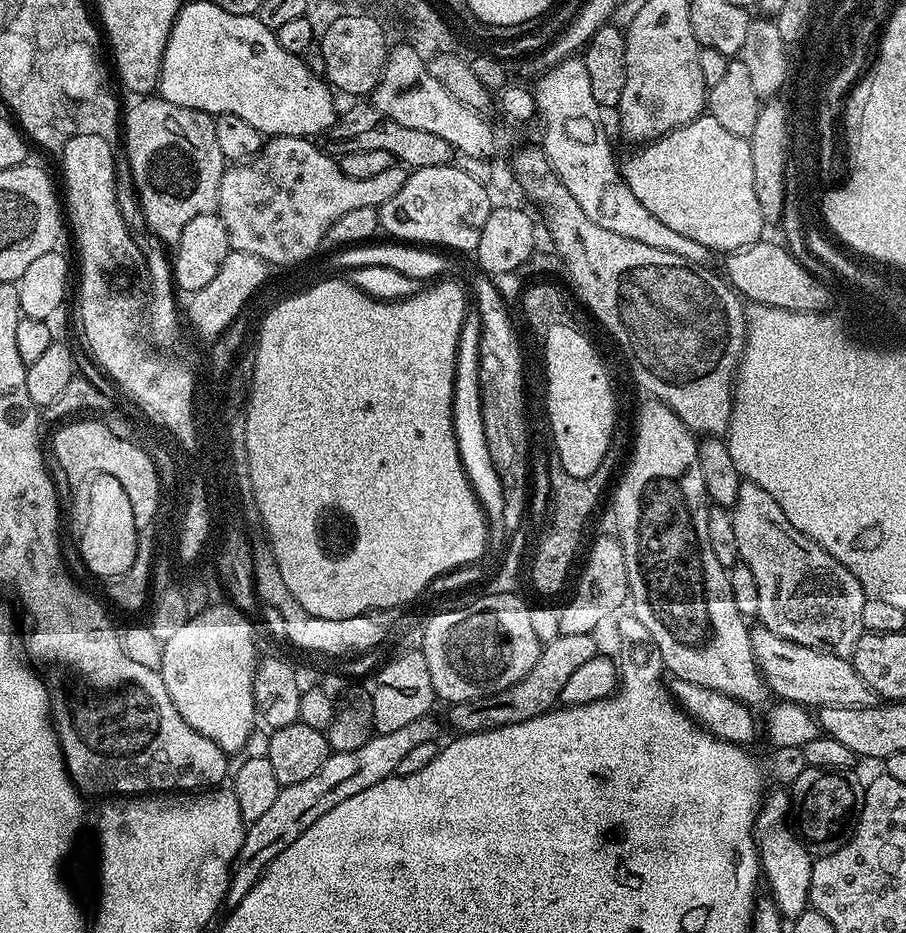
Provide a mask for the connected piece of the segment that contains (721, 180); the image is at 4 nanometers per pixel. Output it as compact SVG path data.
M701 114L695 120L691 120L689 124L683 124L682 127L674 129L673 132L667 132L660 139L637 147L635 151L633 156L628 156L622 160L623 178L630 186L634 198L638 198L638 202L642 202L642 206L646 206L646 210L650 210L650 214L654 214L654 218L658 218L658 222L670 226L670 230L675 230L686 238L694 238L694 242L706 246L709 253L712 254L737 252L739 248L748 248L765 235L766 222L762 218L762 210L758 210L758 197L754 194L754 161L750 159L750 146L745 137L730 134L730 130L725 130L719 122L714 122L712 116Z

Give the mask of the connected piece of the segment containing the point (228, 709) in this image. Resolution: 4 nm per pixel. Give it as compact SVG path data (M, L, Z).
M208 606L197 616L189 616L182 630L174 634L174 638L163 641L158 671L166 682L166 690L170 690L170 702L178 706L178 714L182 714L182 718L186 718L186 722L198 734L216 743L223 752L233 754L243 749L258 724L256 703L252 693L258 663L256 636L252 633L251 622L239 612L239 607L214 607Z

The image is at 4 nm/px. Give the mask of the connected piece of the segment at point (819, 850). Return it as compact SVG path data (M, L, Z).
M805 766L805 768L803 768L800 773L796 775L795 780L791 781L790 808L794 813L794 824L798 829L798 835L800 839L808 845L808 851L815 854L816 856L825 856L826 854L830 854L834 850L838 850L842 846L846 846L846 842L850 842L850 838L854 834L856 823L858 822L858 818L860 817L860 811L862 810L862 806L864 805L864 789L866 787L865 781L863 779L860 781L854 773L855 771L852 770L843 772L842 770L834 770L833 768L810 768Z

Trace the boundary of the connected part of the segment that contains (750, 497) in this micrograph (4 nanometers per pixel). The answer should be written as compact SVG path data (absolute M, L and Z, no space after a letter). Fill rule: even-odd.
M744 480L738 490L738 502L734 504L730 511L732 521L734 522L734 535L738 541L740 560L746 566L750 566L750 571L754 573L754 578L758 582L759 623L763 627L770 629L774 634L778 634L784 640L801 644L807 648L817 648L819 652L832 652L836 656L851 657L852 651L856 649L858 638L864 635L866 631L862 622L862 608L866 599L866 593L862 585L858 582L858 578L854 578L854 574L850 574L850 570L846 570L846 566L842 566L842 562L835 560L822 546L818 546L810 538L806 538L806 534L802 534L792 525L790 518L786 518L786 514L782 514L782 506L778 506L778 502L774 502L774 498L770 498L770 494L766 494L766 490L762 490L762 486L758 486L749 480Z

